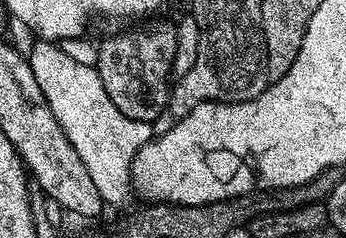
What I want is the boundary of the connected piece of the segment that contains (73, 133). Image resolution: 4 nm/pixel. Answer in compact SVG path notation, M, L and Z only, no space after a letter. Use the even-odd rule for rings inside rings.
M33 43L26 60L33 68L33 76L37 76L37 84L41 84L41 92L53 116L61 124L77 156L81 156L81 164L85 164L85 172L89 172L104 203L125 201L127 193L130 195L133 190L131 165L135 153L151 141L152 123L129 120L129 116L109 100L109 92L105 92L105 84L101 84L98 69L94 65L86 66L57 43Z

